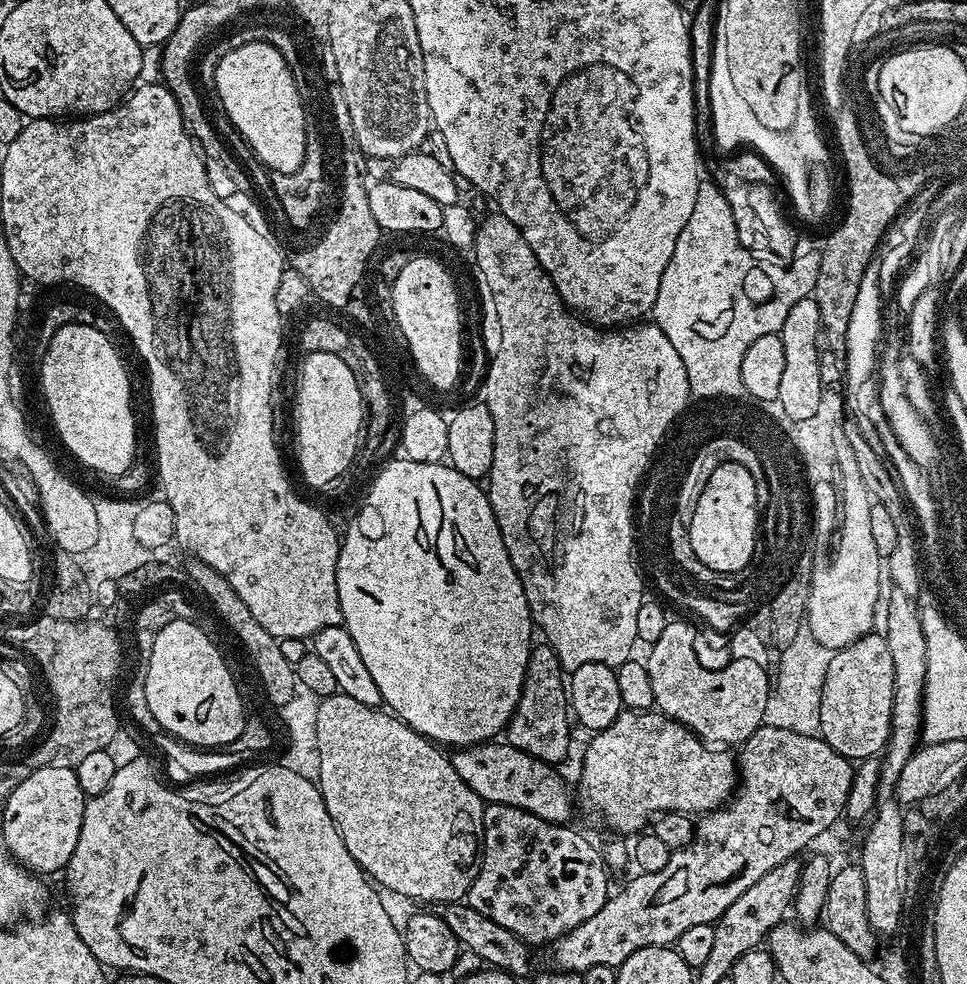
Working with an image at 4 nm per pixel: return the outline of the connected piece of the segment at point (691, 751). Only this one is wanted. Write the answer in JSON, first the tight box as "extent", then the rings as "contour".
{"extent":[578,710,738,834],"contour":[[[625,710],[606,726],[606,730],[595,733],[591,739],[584,752],[584,765],[580,768],[578,804],[590,815],[605,820],[616,834],[643,833],[653,818],[666,812],[713,812],[715,808],[723,808],[738,787],[738,760],[733,753],[732,756],[728,753],[731,751],[701,740],[685,724],[679,724],[659,710]]]}

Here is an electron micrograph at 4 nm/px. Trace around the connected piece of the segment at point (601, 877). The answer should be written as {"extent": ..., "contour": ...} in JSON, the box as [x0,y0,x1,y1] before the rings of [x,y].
{"extent":[466,804,610,946],"contour":[[[489,804],[484,809],[480,869],[466,902],[498,926],[514,930],[528,945],[548,946],[602,910],[610,895],[608,878],[601,849],[572,826],[552,824],[514,806]]]}

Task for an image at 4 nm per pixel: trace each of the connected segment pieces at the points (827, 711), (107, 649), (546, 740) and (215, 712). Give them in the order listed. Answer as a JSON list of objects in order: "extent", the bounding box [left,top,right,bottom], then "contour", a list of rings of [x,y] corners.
[{"extent":[819,635,894,762],"contour":[[[876,635],[863,636],[850,642],[850,646],[835,649],[822,685],[819,736],[834,751],[853,762],[879,757],[884,747],[888,745],[890,734],[890,722],[894,710],[894,657],[890,654],[887,635]]]},{"extent":[8,615,122,769],"contour":[[[41,615],[40,620],[33,624],[13,623],[13,632],[8,636],[13,640],[19,640],[18,647],[25,657],[29,656],[40,667],[48,688],[52,691],[52,704],[56,707],[56,721],[51,721],[47,732],[52,740],[44,736],[48,744],[42,739],[35,745],[32,753],[26,757],[29,769],[45,768],[46,766],[62,766],[63,768],[75,768],[86,758],[86,754],[94,754],[99,748],[107,749],[110,738],[114,738],[116,732],[121,731],[122,725],[116,717],[116,700],[112,697],[112,691],[116,688],[116,675],[120,672],[120,640],[112,628],[99,624],[94,618],[78,621],[59,621],[56,618]]]},{"extent":[506,642,570,766],"contour":[[[547,642],[537,643],[528,659],[526,678],[522,686],[522,694],[518,698],[518,706],[506,729],[506,742],[534,758],[545,760],[547,764],[560,766],[560,763],[568,756],[568,720],[570,724],[570,705],[565,669],[561,668],[560,659],[554,654],[554,650]]]},{"extent":[146,618,244,744],"contour":[[[174,618],[154,638],[154,646],[146,654],[146,663],[152,667],[152,672],[148,672],[148,700],[152,700],[152,712],[168,728],[176,728],[180,736],[203,739],[208,744],[212,740],[232,742],[232,736],[243,730],[244,700],[223,654],[198,625]]]}]

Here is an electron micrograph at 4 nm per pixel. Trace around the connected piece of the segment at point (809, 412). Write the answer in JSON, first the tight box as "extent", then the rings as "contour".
{"extent":[778,296,826,420],"contour":[[[807,296],[790,309],[786,322],[780,327],[782,351],[786,354],[786,366],[782,370],[782,386],[778,389],[778,407],[792,420],[812,420],[820,412],[826,387],[819,377],[819,360],[822,351],[822,329],[818,302]]]}

